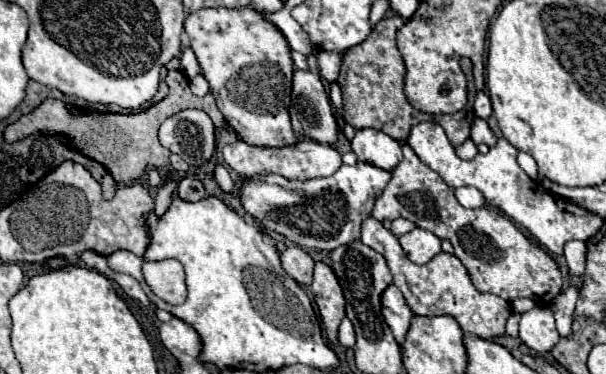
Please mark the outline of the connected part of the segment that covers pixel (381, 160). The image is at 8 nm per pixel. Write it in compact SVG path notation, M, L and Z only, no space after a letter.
M373 128L357 130L355 138L351 140L351 148L357 154L359 162L375 164L377 168L383 168L387 172L391 172L403 158L401 144Z

